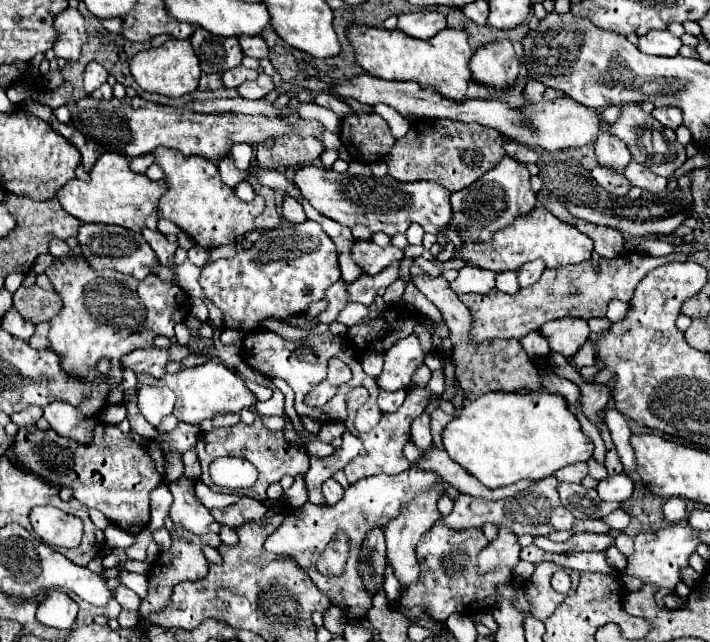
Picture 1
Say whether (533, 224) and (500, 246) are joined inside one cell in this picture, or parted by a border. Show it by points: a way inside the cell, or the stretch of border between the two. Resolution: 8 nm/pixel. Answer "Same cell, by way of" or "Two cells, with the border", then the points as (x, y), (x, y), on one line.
Same cell, by way of (517, 234)

